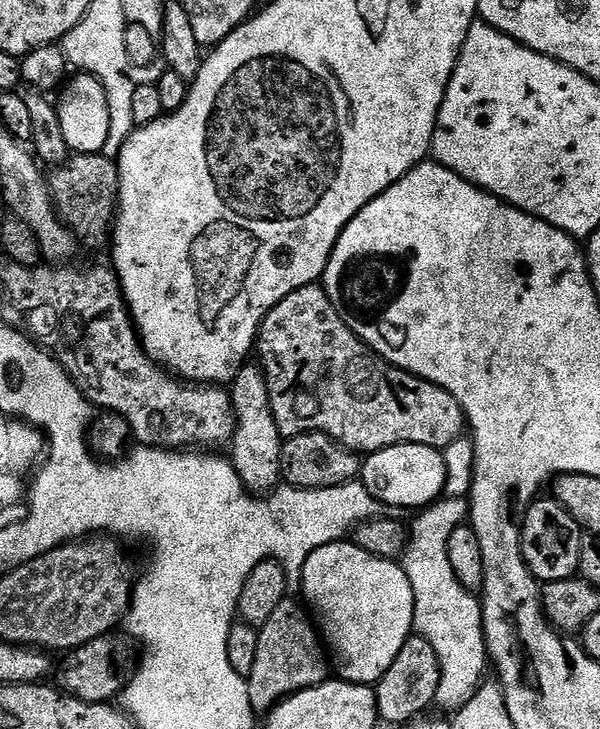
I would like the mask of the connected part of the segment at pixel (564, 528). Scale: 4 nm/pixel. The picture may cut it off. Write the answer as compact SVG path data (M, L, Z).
M537 499L525 511L520 529L520 552L537 581L571 580L580 571L582 529L559 499Z

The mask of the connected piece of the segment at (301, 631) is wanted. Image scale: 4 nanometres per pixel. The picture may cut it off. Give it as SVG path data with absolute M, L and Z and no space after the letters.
M288 598L281 599L259 629L258 651L248 677L248 701L253 711L271 711L277 703L302 689L316 687L329 677L328 658L311 619Z

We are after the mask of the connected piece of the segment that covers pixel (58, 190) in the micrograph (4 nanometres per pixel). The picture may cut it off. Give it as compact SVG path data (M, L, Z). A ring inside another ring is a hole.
M76 154L51 173L52 201L59 217L81 241L104 240L110 236L120 194L120 169L115 159L101 154Z

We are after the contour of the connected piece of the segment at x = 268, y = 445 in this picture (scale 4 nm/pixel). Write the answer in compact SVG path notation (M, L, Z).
M259 367L241 368L230 388L232 405L236 411L236 434L230 441L230 459L244 487L253 494L268 494L281 483L282 430L276 425L267 379Z

